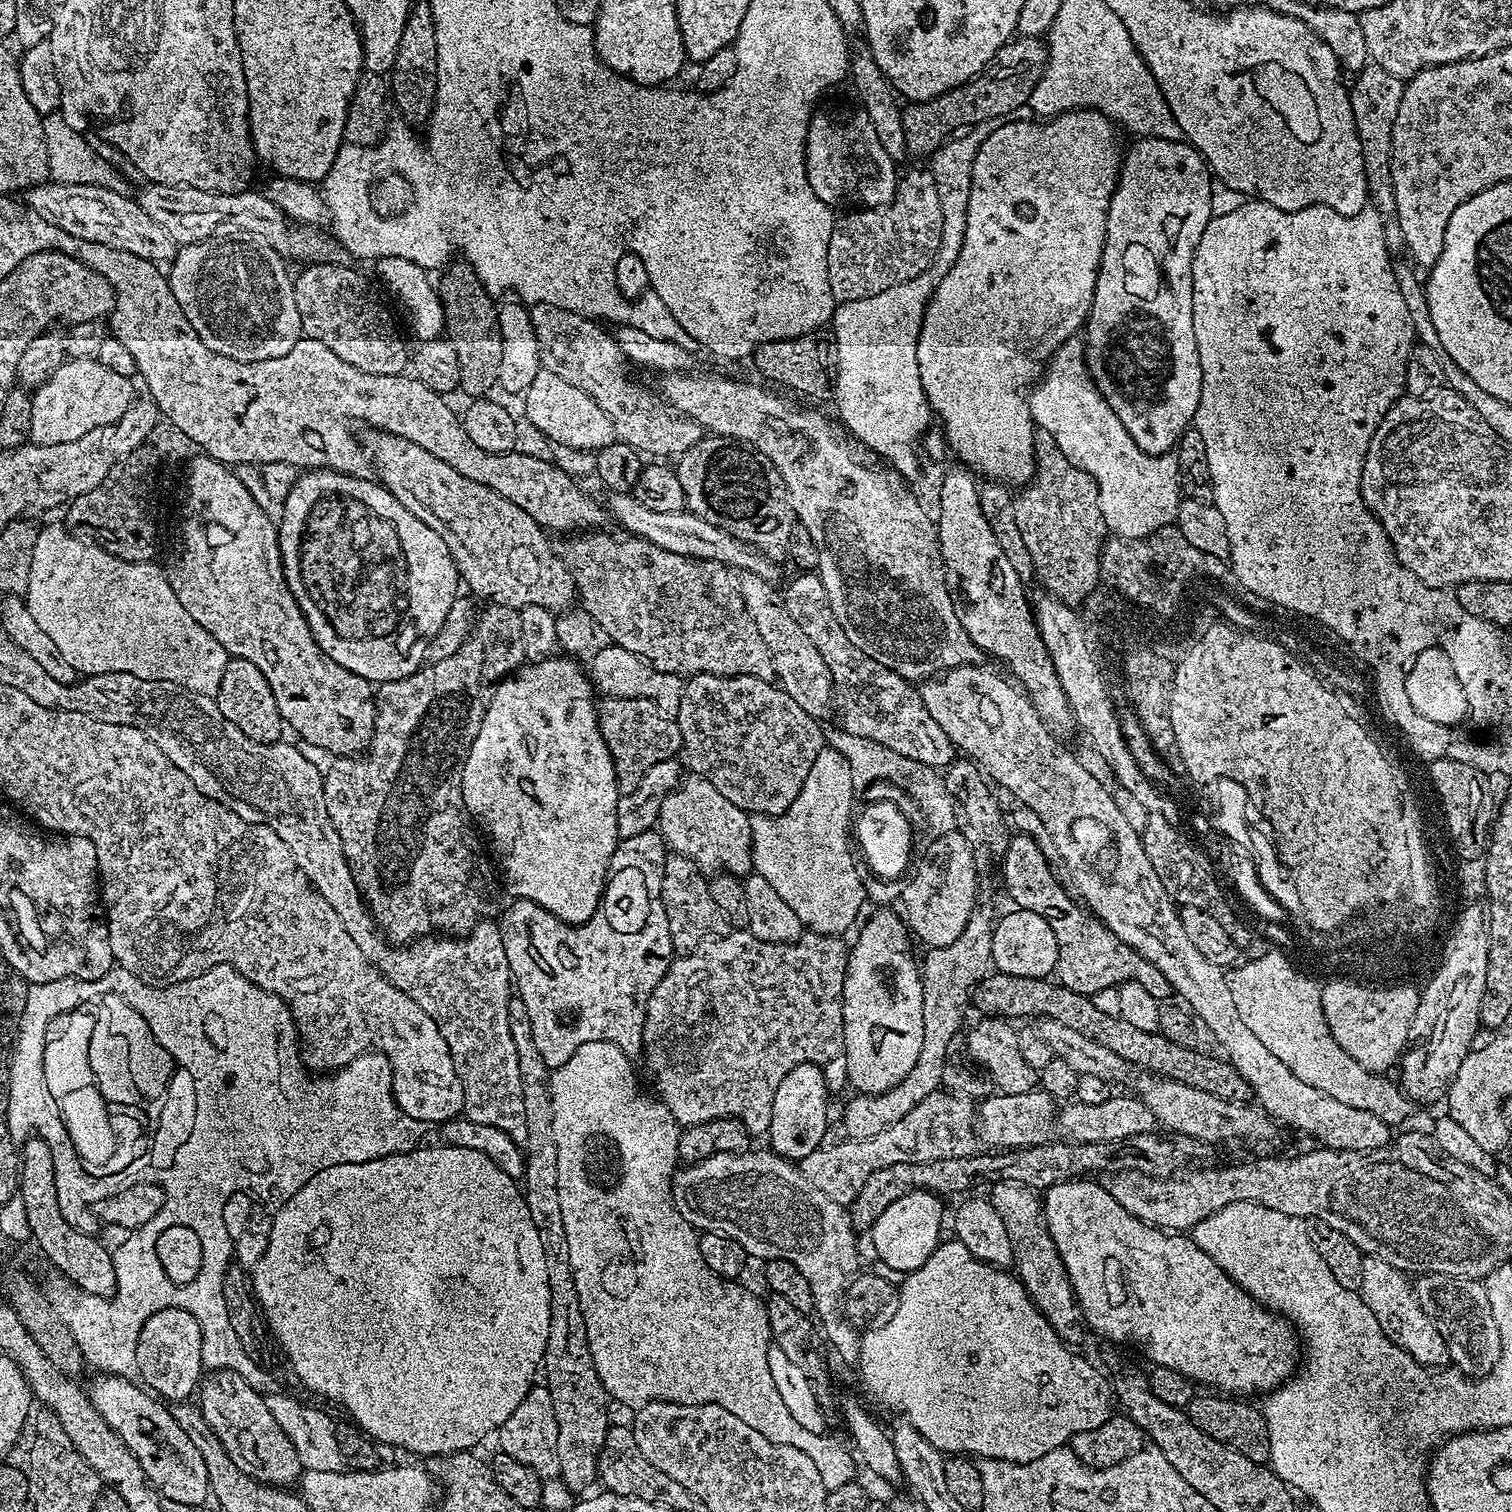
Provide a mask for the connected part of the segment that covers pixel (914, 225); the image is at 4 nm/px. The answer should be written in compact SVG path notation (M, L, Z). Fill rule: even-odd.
M931 171L924 172L908 172L899 177L896 185L896 193L889 204L883 208L866 208L861 207L859 210L848 210L844 217L837 219L832 225L832 233L830 234L830 246L828 247L828 277L830 278L830 290L832 291L832 299L836 302L854 299L870 298L871 295L880 294L883 291L890 290L890 286L898 286L902 282L910 282L914 278L918 278L918 274L922 274L931 266L932 260L936 256L936 251L940 245L942 238L942 202L938 202L938 186L934 182Z

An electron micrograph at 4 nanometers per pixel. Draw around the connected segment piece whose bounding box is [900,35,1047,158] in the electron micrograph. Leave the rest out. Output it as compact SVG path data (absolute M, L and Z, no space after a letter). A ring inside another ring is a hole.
M1019 35L1000 47L998 54L984 71L977 74L975 80L954 86L932 100L909 103L900 114L907 155L931 157L947 140L973 126L980 126L976 124L983 120L996 122L1019 113L1016 111L1027 105L1034 86L1040 81L1046 59L1047 49L1043 39Z

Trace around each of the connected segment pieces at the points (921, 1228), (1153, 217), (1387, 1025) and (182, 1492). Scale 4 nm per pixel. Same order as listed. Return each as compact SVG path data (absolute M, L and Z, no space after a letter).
M917 1190L898 1198L898 1202L886 1206L878 1222L874 1222L870 1233L872 1248L876 1256L889 1268L887 1271L907 1274L918 1270L926 1258L936 1249L940 1232L940 1223L944 1220L944 1208L940 1205L941 1197L929 1190Z
M1145 136L1135 141L1132 149L1125 151L1120 166L1120 176L1116 180L1116 188L1110 197L1108 217L1106 218L1106 234L1104 235L1104 249L1100 259L1100 273L1096 279L1094 302L1088 315L1088 322L1082 329L1084 341L1084 361L1092 384L1102 394L1102 398L1118 416L1118 422L1126 428L1130 438L1148 455L1162 455L1171 453L1179 442L1180 435L1196 419L1198 398L1202 394L1202 366L1198 362L1198 342L1194 342L1194 314L1192 313L1192 263L1198 246L1198 238L1202 238L1202 230L1212 220L1210 206L1210 190L1214 179L1207 162L1197 148L1183 139L1163 140L1157 136Z
M1332 978L1320 989L1322 1014L1334 1034L1334 1042L1358 1062L1367 1072L1387 1073L1387 1068L1399 1061L1408 1046L1414 1010L1418 1010L1421 989L1406 982L1396 982L1393 988L1371 988L1371 983L1357 982L1352 978Z
M97 1375L90 1388L90 1399L94 1410L122 1438L124 1445L138 1458L146 1478L161 1496L183 1504L203 1505L209 1499L208 1474L198 1446L178 1426L167 1407L151 1391L142 1390L139 1383L123 1376Z

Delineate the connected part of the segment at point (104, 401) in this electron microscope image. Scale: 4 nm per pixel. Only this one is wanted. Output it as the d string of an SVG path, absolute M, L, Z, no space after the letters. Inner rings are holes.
M69 359L65 367L56 371L42 387L35 389L31 439L37 444L59 444L63 439L82 438L82 434L86 434L86 430L94 430L94 426L116 423L132 404L132 383L129 377L106 370L106 366L96 363L95 359Z

